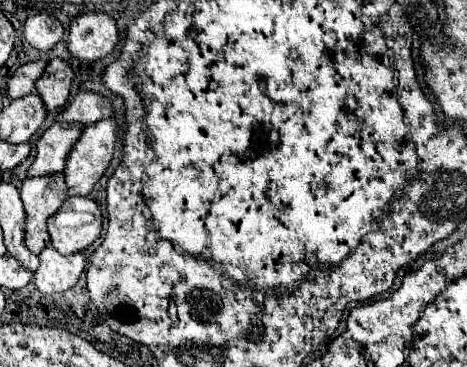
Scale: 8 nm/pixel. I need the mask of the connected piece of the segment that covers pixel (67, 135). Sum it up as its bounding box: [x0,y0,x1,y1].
[28,123,86,177]

